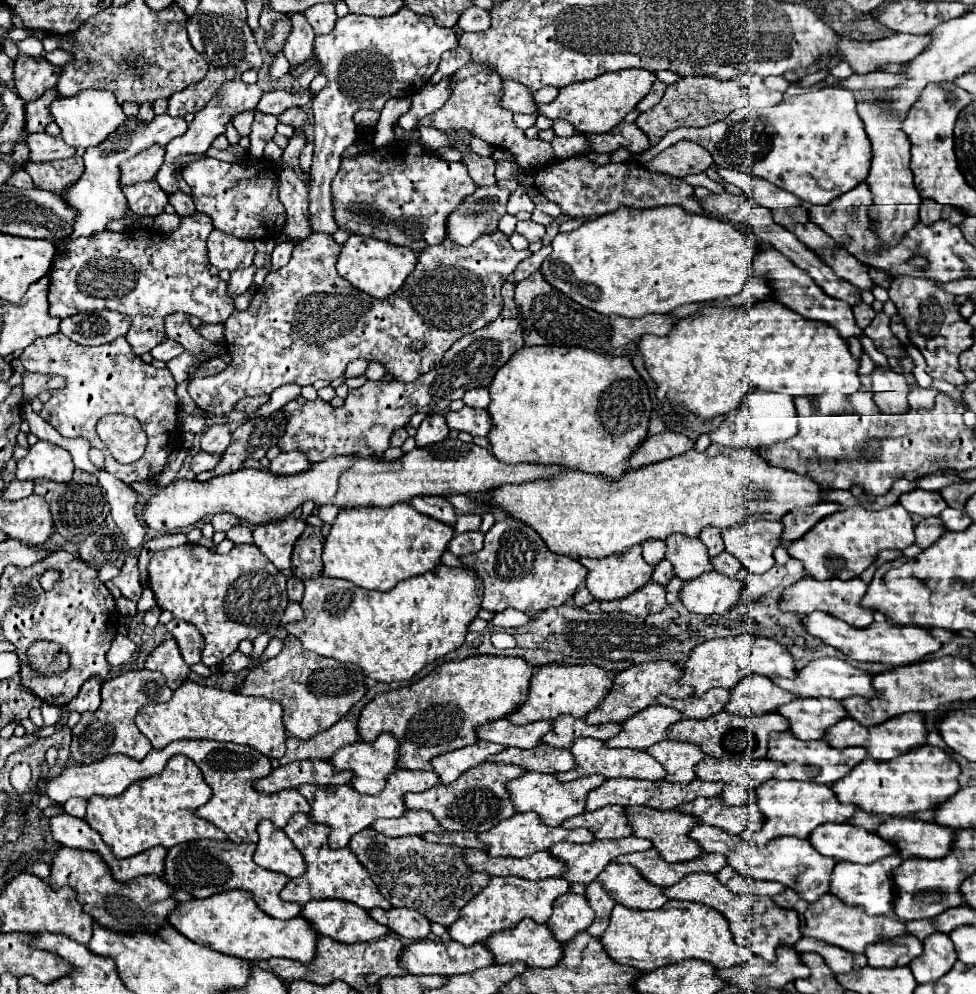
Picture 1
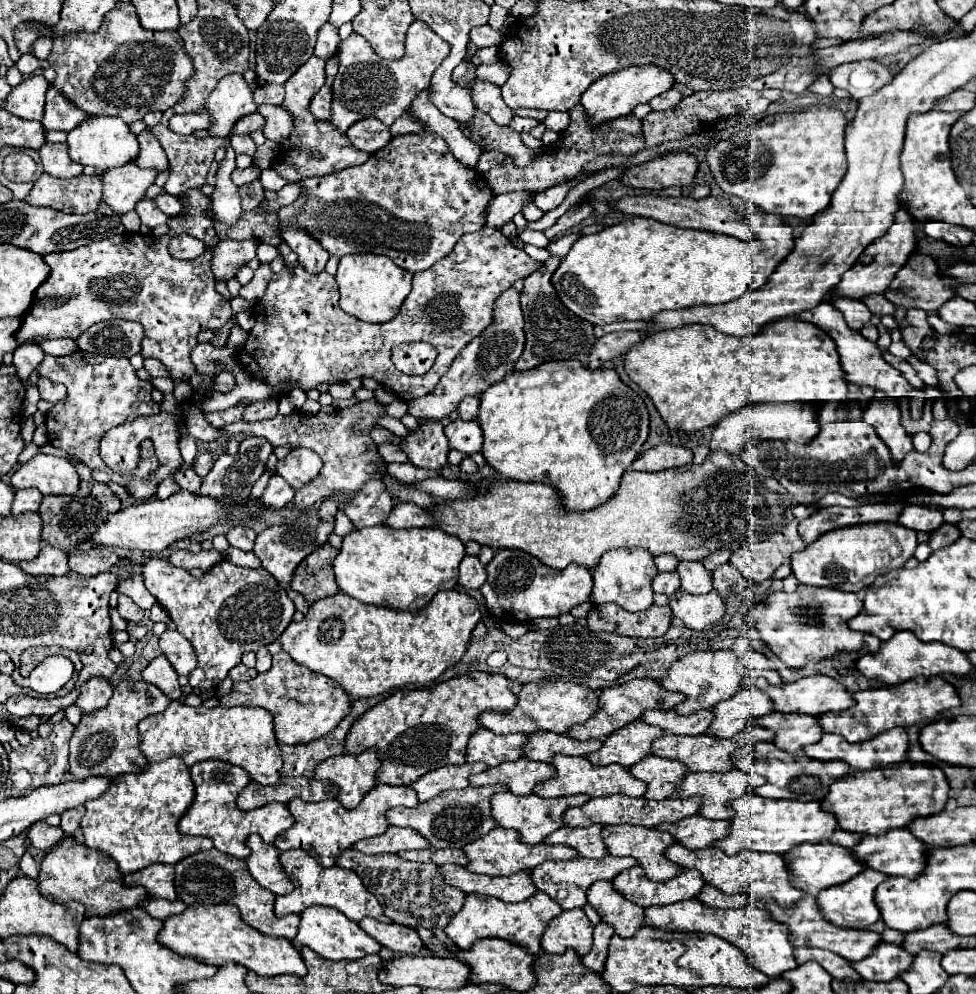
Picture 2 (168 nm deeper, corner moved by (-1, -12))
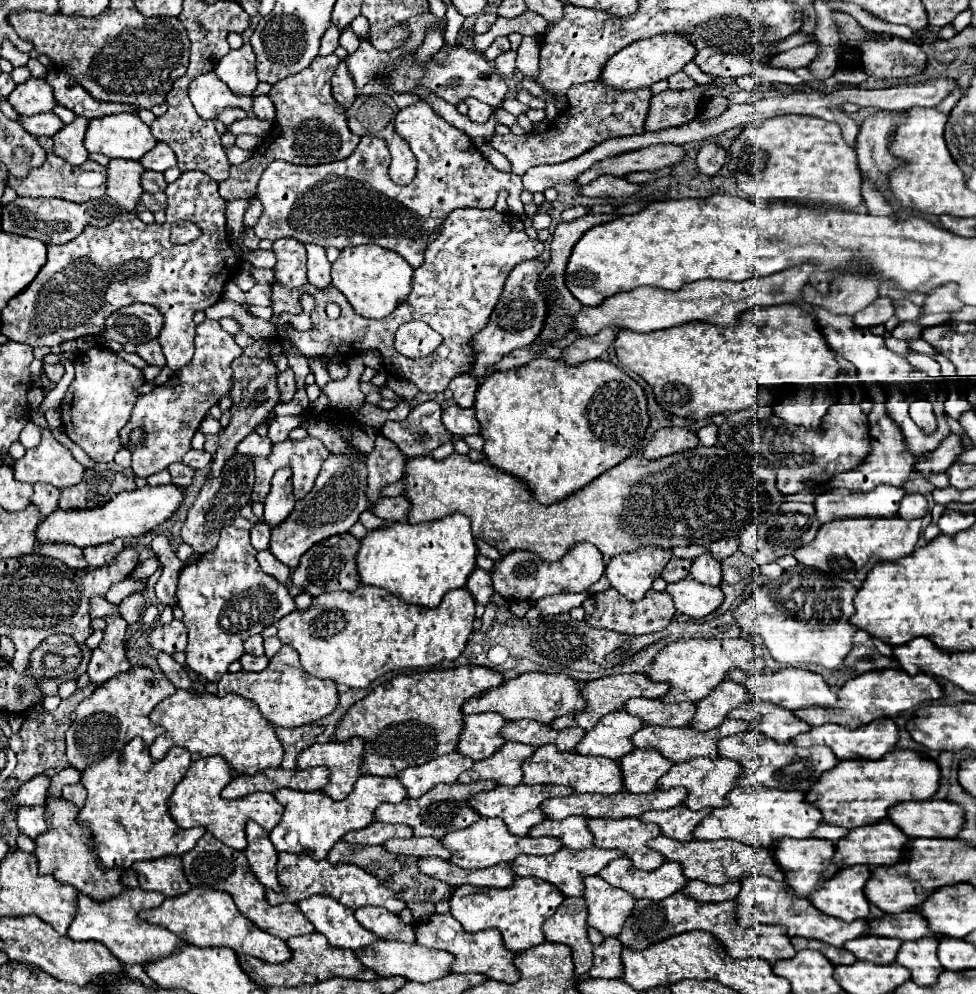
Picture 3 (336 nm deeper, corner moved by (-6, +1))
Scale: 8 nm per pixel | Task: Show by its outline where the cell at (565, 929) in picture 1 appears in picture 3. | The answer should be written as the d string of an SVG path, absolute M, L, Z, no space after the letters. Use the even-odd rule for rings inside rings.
M566 898L556 914L544 924L544 934L548 942L566 944L572 948L574 956L574 976L586 976L592 968L592 944L588 942L586 930L586 906L582 898ZM570 906L580 906L578 912L568 912Z

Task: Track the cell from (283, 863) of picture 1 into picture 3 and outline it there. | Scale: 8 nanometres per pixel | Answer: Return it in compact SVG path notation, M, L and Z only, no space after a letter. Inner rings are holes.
M248 822L246 824L246 840L248 846L244 850L250 870L254 872L254 876L258 878L258 882L264 888L270 890L278 890L280 882L278 882L278 874L276 874L276 860L278 860L278 852L274 848L274 844L268 838L268 832L264 828L260 828L260 824L256 822Z

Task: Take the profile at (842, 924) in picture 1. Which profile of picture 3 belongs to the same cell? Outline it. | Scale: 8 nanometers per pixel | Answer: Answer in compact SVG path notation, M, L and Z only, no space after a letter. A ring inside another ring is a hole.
M752 876L742 882L740 894L734 898L736 902L736 922L740 926L756 926L756 924L780 924L788 928L788 936L802 936L802 938L814 938L822 940L832 946L844 946L844 942L864 936L868 930L866 920L854 920L844 922L838 918L832 918L820 910L816 910L810 900L806 898L794 898L784 884L776 884L774 880L768 880L766 876Z

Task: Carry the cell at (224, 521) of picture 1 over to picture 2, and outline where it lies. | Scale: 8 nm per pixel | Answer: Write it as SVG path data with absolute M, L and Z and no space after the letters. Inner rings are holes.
M235 525L233 529L229 529L229 533L225 535L229 545L243 549L243 551L251 551L253 549L253 541L255 541L255 531L251 527L243 527L243 525Z

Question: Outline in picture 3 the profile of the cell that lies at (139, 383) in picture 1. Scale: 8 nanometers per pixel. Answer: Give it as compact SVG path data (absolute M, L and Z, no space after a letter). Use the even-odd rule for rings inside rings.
M94 346L92 350L78 354L74 368L76 378L72 380L60 406L62 428L68 438L78 444L94 462L112 462L116 453L123 448L118 433L128 423L128 412L132 412L136 400L132 386L144 384L142 370L118 358L104 346Z

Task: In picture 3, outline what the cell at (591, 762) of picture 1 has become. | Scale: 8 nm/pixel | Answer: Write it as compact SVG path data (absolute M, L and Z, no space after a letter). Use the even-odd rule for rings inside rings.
M540 746L522 764L522 784L564 784L576 794L616 794L624 790L620 768L614 760L602 756L582 756L574 752L560 752L554 746Z

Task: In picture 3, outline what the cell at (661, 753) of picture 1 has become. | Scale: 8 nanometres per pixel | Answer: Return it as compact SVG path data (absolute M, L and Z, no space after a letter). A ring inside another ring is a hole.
M632 750L618 762L624 778L624 788L632 794L656 790L656 780L670 770L670 762L654 750Z

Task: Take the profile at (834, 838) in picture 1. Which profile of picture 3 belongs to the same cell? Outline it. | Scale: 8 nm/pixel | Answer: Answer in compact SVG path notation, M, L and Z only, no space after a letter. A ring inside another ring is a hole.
M784 838L780 840L774 850L772 850L780 870L784 872L786 880L784 884L788 884L788 888L792 888L792 894L796 896L804 896L808 898L816 888L818 884L824 880L824 878L830 878L836 874L838 866L836 864L830 864L832 856L834 856L834 844L828 842L828 840L818 840L818 838L808 838L808 840L796 840L796 838Z

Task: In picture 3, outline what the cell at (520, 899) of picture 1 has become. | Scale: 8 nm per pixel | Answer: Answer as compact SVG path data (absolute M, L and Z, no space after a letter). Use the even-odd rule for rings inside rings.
M516 878L512 888L476 888L476 886L460 886L454 890L450 898L450 914L464 926L468 932L496 928L502 934L506 948L514 954L538 946L544 942L542 924L556 912L556 908L564 902L564 896L556 886L534 880L534 878Z

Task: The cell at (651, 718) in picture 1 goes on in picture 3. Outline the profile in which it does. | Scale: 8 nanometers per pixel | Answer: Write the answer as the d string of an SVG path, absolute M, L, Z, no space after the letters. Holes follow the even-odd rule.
M612 712L604 716L584 738L576 744L576 754L592 754L592 756L606 756L612 760L620 760L628 752L634 750L630 736L640 730L644 722L628 712Z

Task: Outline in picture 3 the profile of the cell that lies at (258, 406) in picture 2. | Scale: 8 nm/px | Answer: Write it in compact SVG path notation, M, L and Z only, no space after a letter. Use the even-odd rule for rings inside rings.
M286 368L284 372L278 374L278 390L284 402L290 402L296 394L296 380L294 380L294 372L290 368Z

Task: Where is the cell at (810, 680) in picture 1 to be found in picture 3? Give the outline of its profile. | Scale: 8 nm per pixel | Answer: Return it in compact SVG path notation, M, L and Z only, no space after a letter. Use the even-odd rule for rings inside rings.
M786 668L786 670L774 672L774 674L746 676L744 686L748 690L750 700L780 704L782 708L792 708L792 712L800 710L800 708L810 708L810 706L822 706L822 708L834 706L836 704L836 692L838 692L838 688L828 686L820 674L814 674L808 670L796 670L796 668Z

